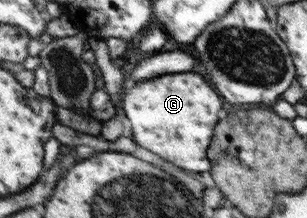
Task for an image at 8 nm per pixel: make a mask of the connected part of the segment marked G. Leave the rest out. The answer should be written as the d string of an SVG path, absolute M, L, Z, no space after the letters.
M204 73L162 74L144 81L136 80L124 89L121 108L130 123L136 146L152 151L180 169L200 174L210 171L206 147L210 145L216 123L224 117L224 97L216 95L214 85Z

